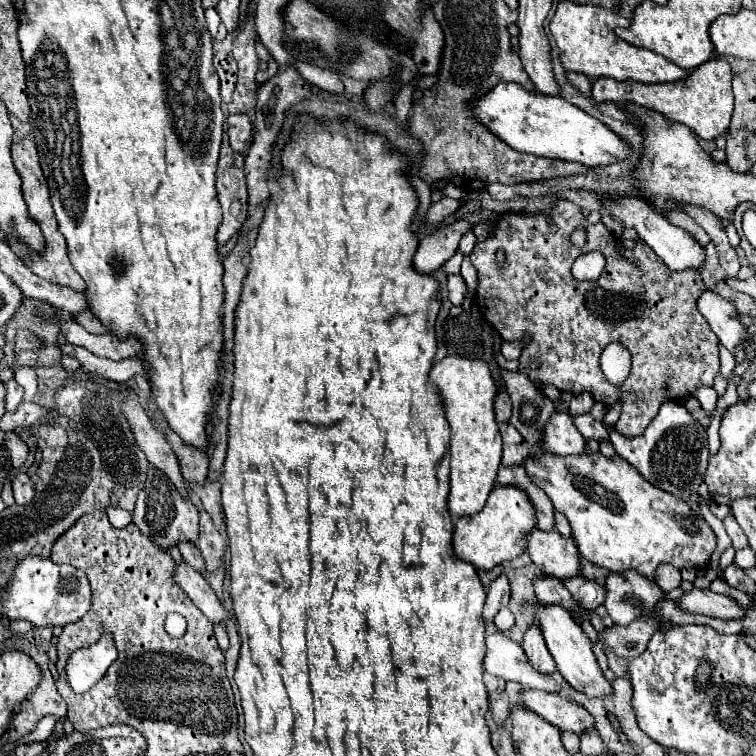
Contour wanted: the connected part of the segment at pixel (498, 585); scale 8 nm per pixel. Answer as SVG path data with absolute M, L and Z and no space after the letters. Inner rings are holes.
M502 573L488 587L488 595L486 595L486 603L484 603L484 619L492 621L494 615L502 607L508 605L508 601L510 601L510 583L508 583L508 577Z

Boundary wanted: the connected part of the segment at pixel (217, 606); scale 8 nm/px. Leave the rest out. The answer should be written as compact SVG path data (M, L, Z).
M180 563L176 567L176 583L182 585L182 589L188 593L188 597L192 599L192 603L212 621L212 623L224 623L228 619L226 609L222 607L220 599L216 597L216 593L212 591L212 587L208 585L208 581L202 577L202 573L198 573L196 569L192 569L186 563Z

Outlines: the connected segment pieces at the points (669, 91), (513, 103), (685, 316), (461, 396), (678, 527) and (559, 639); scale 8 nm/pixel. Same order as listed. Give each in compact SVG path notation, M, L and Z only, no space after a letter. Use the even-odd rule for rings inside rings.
M710 59L704 65L696 67L686 79L676 83L638 83L636 81L616 81L616 79L596 79L592 83L592 99L596 103L614 101L618 105L622 103L634 103L640 107L646 107L650 111L658 111L670 121L678 121L688 125L700 139L716 139L722 135L732 117L734 107L734 95L732 95L732 69L728 61L724 59Z
M500 83L484 97L472 101L476 119L492 129L496 137L506 141L512 149L534 153L550 159L564 159L584 163L588 167L606 167L630 155L630 143L616 135L596 117L562 97L528 93L516 83Z
M566 199L556 201L550 217L544 213L502 215L496 223L494 233L484 243L476 243L474 251L470 253L470 261L478 269L476 303L486 321L500 333L504 341L518 341L524 337L524 333L532 335L518 357L518 371L524 373L532 383L554 385L556 389L568 391L572 395L588 391L596 401L608 407L616 401L622 401L622 413L614 429L624 437L642 435L656 417L662 403L682 403L684 399L694 397L698 387L710 387L714 383L714 377L720 373L716 335L696 307L700 293L706 291L700 273L690 269L670 271L664 261L660 261L660 257L656 257L656 253L640 239L632 249L626 249L622 241L604 227L604 223L588 223L580 207ZM576 227L586 227L588 231L588 241L580 249L570 243L570 233ZM498 249L506 251L504 267L496 265L494 253ZM588 251L602 251L606 257L606 269L596 281L578 281L572 277L570 269L572 263ZM612 341L622 343L632 353L630 377L622 385L608 383L600 369L600 353ZM532 357L540 359L540 371L528 367Z
M458 355L434 363L430 371L430 381L438 387L446 405L446 417L450 421L452 461L450 461L448 509L452 517L474 515L486 505L488 495L494 489L496 471L500 467L502 457L500 453L502 439L494 417L494 397L498 389L486 361Z
M586 453L580 457L542 455L528 457L524 463L528 477L546 491L556 511L564 513L570 521L580 555L612 573L628 569L638 571L646 579L654 579L658 565L670 563L676 569L704 569L716 549L716 535L704 517L698 517L692 507L676 495L670 495L648 483L624 459L606 459L600 453Z
M532 605L530 607L532 615L534 615L534 623L538 623L542 627L546 645L556 661L556 667L560 671L560 675L580 693L588 695L588 697L608 697L612 695L612 685L610 681L604 677L594 651L592 651L592 643L586 637L586 633L582 631L582 627L576 623L576 619L572 617L572 613L564 611L560 605L558 607L542 607L542 605Z

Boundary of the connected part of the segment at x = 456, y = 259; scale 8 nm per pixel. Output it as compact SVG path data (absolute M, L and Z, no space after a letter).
M456 251L454 257L450 257L450 259L444 263L442 269L444 269L448 275L452 275L452 273L460 273L460 263L462 263L462 259L464 259L464 255L462 255L460 251Z

